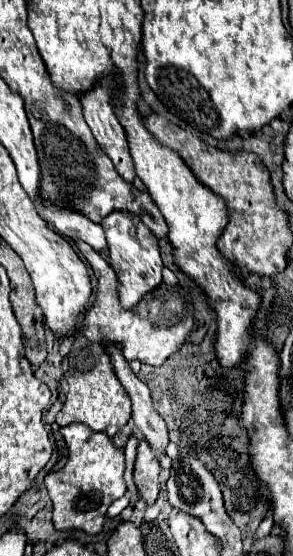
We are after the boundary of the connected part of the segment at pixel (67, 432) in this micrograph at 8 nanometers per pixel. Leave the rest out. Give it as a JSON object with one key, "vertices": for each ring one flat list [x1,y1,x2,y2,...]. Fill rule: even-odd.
{"vertices":[[68,425,60,429,62,437,68,445,68,461,66,465,46,475,44,487,54,503,54,527,64,529,84,529,90,535,98,535,106,521,106,509,114,499,120,499,126,493,124,485,124,451,118,449,106,433,98,433,88,429,86,425]]}

